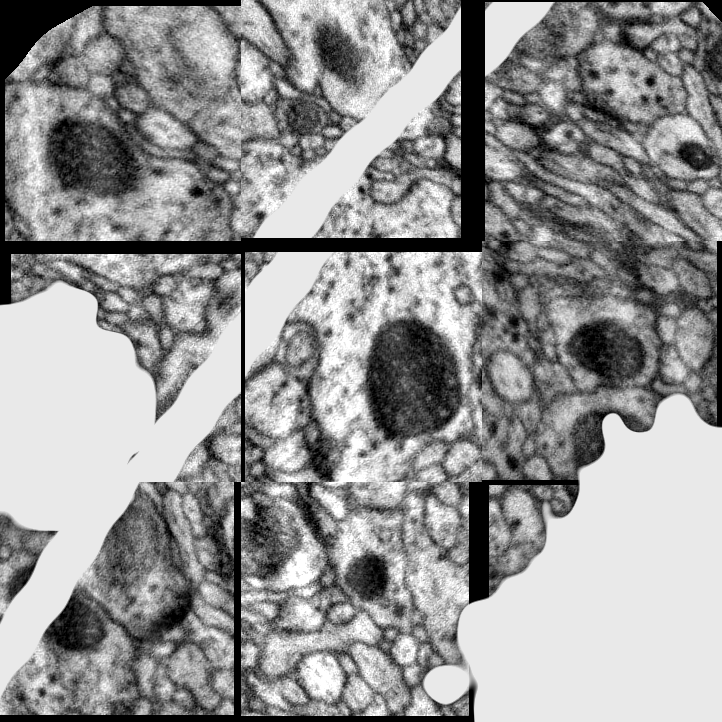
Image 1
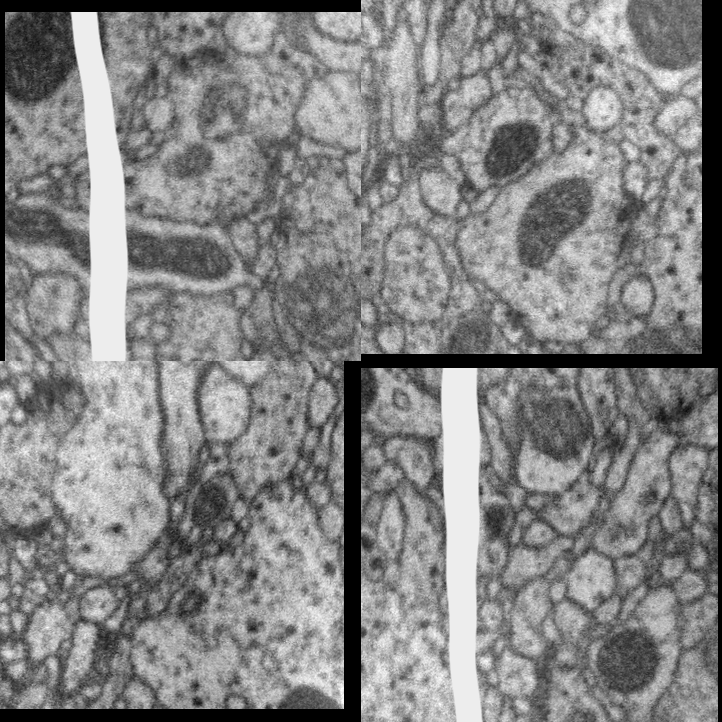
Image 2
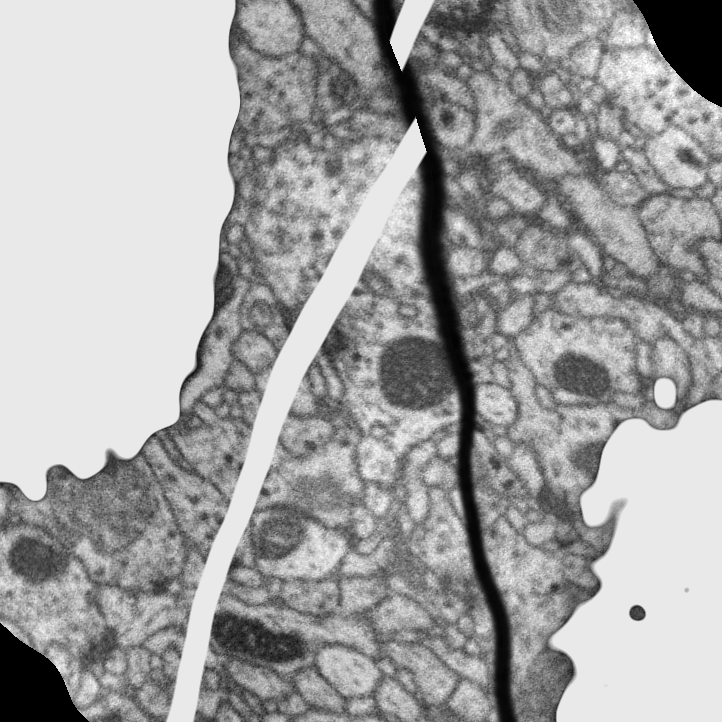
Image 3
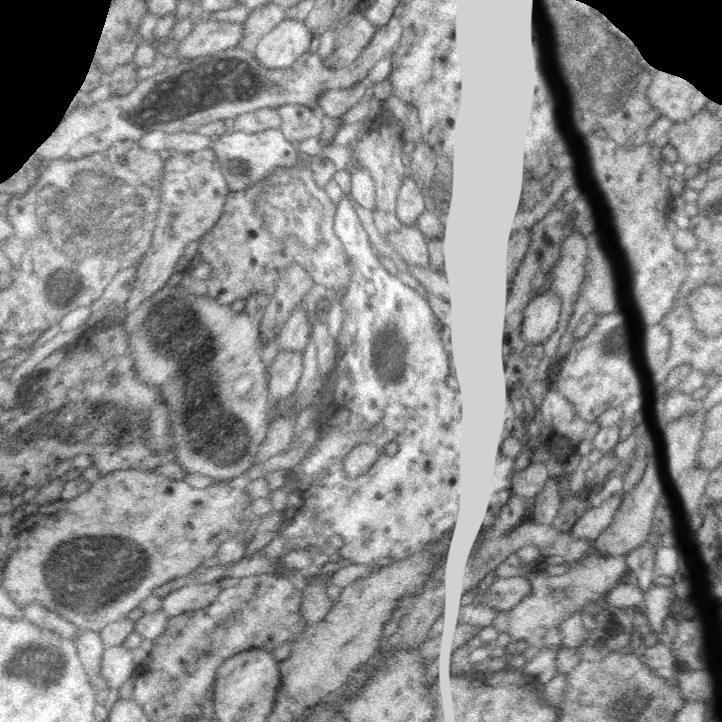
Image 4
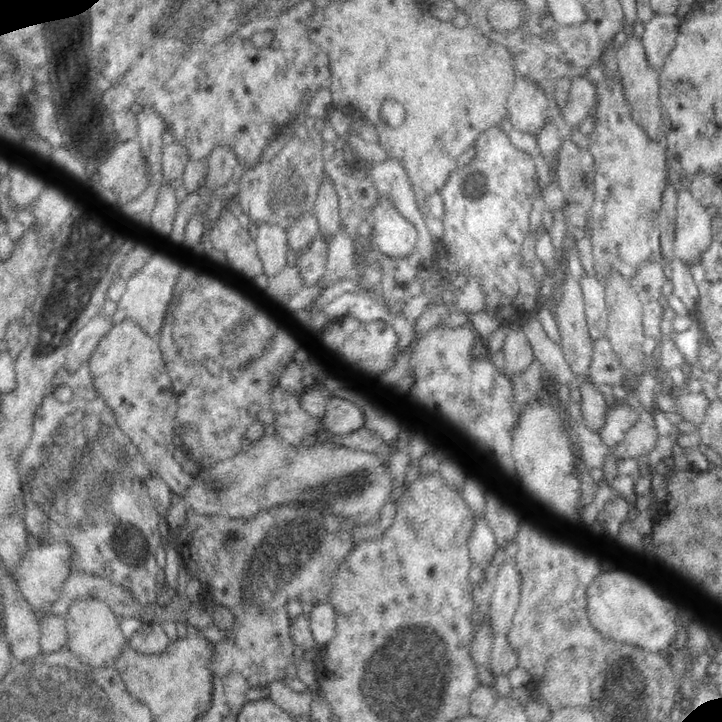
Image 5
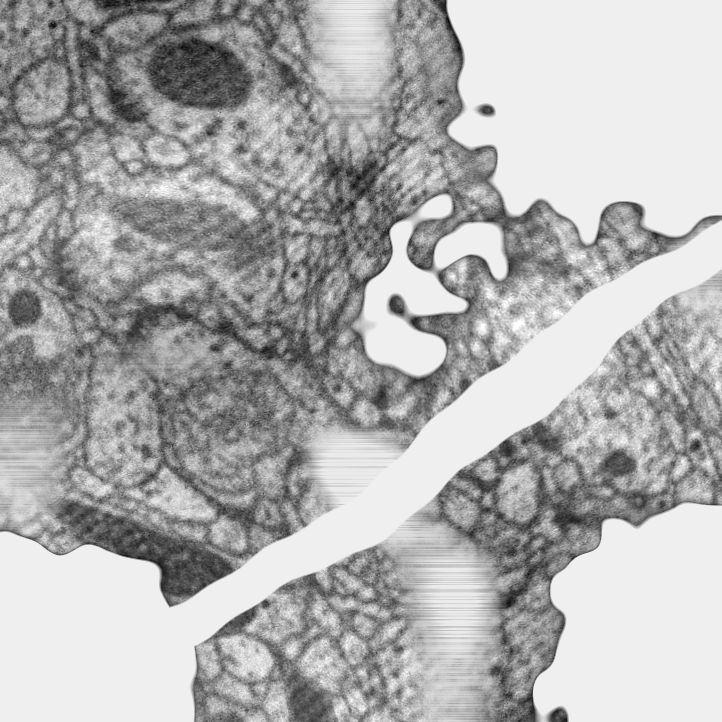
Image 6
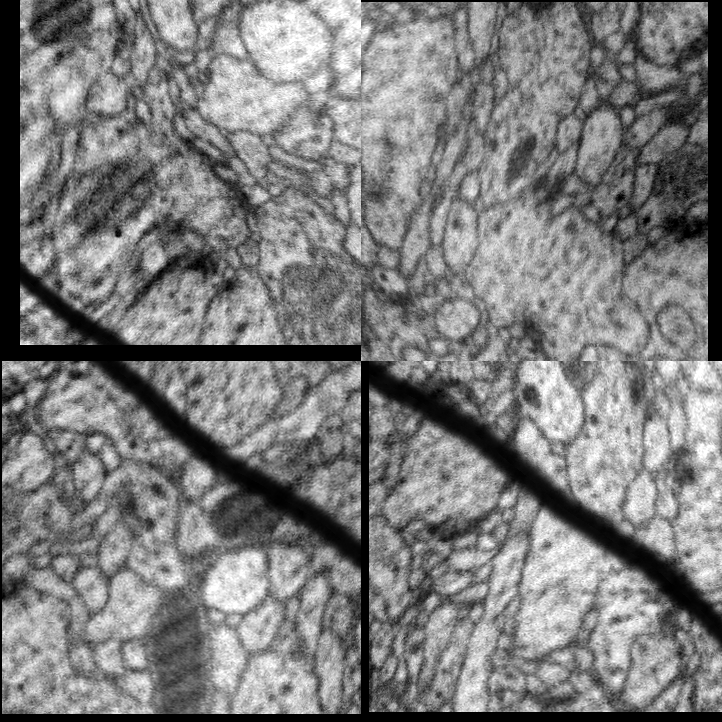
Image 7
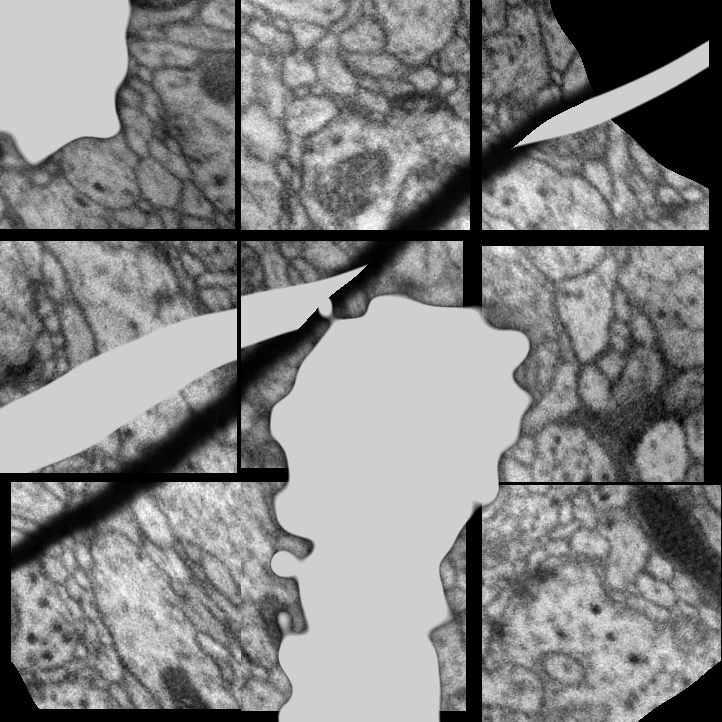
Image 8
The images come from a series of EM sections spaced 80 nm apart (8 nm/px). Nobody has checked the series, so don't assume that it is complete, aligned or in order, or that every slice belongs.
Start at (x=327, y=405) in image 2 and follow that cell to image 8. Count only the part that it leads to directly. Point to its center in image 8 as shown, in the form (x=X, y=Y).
(x=159, y=185)

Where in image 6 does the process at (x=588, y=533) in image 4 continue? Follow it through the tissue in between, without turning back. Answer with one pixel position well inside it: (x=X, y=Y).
(x=617, y=255)

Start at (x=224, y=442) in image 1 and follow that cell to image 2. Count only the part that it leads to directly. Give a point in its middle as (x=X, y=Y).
(x=132, y=304)

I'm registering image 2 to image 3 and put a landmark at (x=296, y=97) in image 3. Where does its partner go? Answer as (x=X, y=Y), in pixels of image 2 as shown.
(x=246, y=473)

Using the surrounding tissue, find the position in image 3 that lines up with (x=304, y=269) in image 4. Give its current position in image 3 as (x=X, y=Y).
(x=314, y=434)

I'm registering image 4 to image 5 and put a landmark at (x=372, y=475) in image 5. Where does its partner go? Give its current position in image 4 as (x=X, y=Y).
(x=237, y=451)

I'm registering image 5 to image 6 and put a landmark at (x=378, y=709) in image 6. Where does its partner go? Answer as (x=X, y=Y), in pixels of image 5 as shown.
(x=169, y=94)

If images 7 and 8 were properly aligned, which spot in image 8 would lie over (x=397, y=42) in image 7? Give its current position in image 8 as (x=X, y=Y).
(x=103, y=573)

